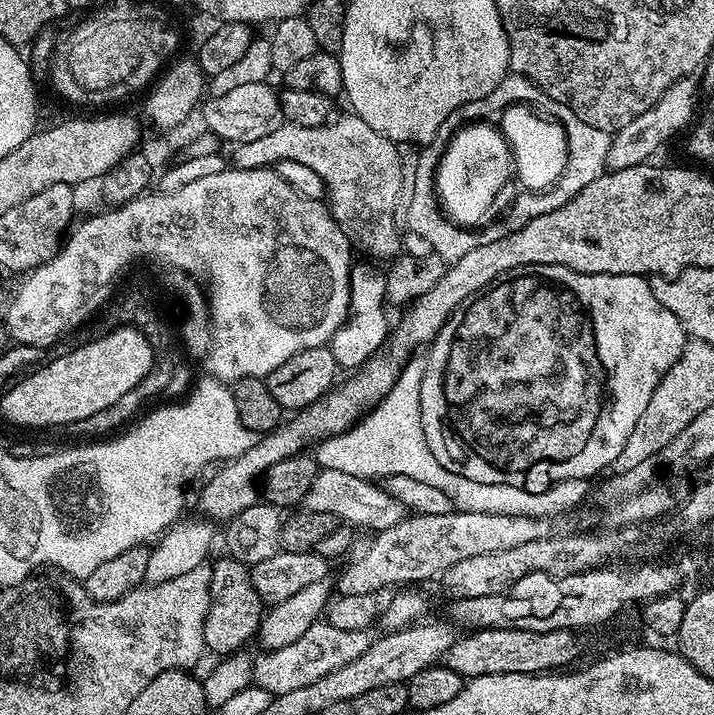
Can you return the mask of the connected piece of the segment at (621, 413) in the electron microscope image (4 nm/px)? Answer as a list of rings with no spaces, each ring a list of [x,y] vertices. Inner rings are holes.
[[[527,264],[515,268],[490,281],[481,292],[466,298],[462,306],[452,311],[450,318],[427,349],[429,352],[424,360],[420,399],[422,430],[426,434],[426,442],[434,458],[438,458],[438,462],[442,462],[446,470],[462,474],[462,478],[470,478],[470,482],[509,484],[528,492],[538,492],[542,488],[552,487],[557,480],[588,480],[598,475],[603,468],[611,469],[615,465],[618,454],[622,454],[622,446],[626,446],[626,438],[630,438],[642,410],[646,410],[650,402],[650,394],[654,394],[658,382],[662,382],[674,362],[678,362],[685,343],[684,323],[674,314],[670,314],[670,310],[666,310],[666,306],[662,306],[658,298],[654,298],[651,283],[644,276],[615,276],[605,272],[586,274],[553,264]]]

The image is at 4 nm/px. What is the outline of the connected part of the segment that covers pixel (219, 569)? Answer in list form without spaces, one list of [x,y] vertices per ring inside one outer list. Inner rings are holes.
[[[231,558],[215,561],[210,578],[210,610],[206,614],[204,627],[204,647],[209,653],[217,652],[217,657],[227,658],[241,651],[248,639],[260,630],[266,605],[252,588],[252,574],[249,565]]]

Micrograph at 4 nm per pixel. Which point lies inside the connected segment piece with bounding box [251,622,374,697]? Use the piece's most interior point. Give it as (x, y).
(323, 648)

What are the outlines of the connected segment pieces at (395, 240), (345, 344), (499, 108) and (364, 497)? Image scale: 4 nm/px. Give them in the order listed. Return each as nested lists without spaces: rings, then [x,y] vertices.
[[[355,114],[348,116],[337,115],[322,126],[298,126],[287,122],[278,126],[278,130],[255,139],[254,142],[237,144],[231,150],[231,163],[237,168],[266,168],[275,166],[284,159],[293,159],[314,170],[318,178],[324,180],[326,203],[328,211],[338,222],[342,234],[351,242],[353,249],[365,252],[365,257],[373,261],[391,261],[401,255],[402,252],[402,228],[396,225],[396,207],[401,207],[400,191],[406,188],[406,172],[404,176],[404,164],[400,161],[397,145],[386,139],[378,130],[370,130],[366,122]]]
[[[370,262],[368,264],[355,263],[351,270],[351,310],[349,317],[345,320],[342,327],[339,328],[332,336],[328,343],[331,353],[334,354],[337,367],[341,369],[348,368],[347,370],[354,370],[363,367],[365,361],[370,357],[376,355],[381,348],[385,345],[387,338],[390,334],[390,322],[386,320],[384,312],[387,296],[385,294],[385,278],[386,274],[377,265]]]
[[[515,74],[505,76],[504,83],[499,84],[494,90],[490,90],[490,94],[486,94],[486,98],[475,100],[458,110],[454,110],[450,114],[450,118],[454,118],[456,122],[462,120],[462,118],[470,118],[470,124],[482,122],[485,126],[490,126],[493,122],[500,122],[508,108],[517,106],[524,106],[530,111],[540,113],[543,117],[561,124],[568,139],[566,176],[567,179],[570,178],[576,183],[577,189],[582,189],[590,182],[594,182],[605,171],[610,142],[612,141],[611,135],[598,130],[594,126],[586,126],[586,122],[582,122],[582,118],[578,118],[578,114],[574,114],[574,110],[562,106],[562,102],[554,102],[554,98],[547,96],[538,85],[533,84],[531,80],[524,76]]]
[[[320,468],[317,476],[308,484],[308,492],[303,493],[302,504],[309,512],[318,514],[334,514],[337,521],[348,526],[372,528],[373,533],[390,530],[390,526],[398,526],[407,515],[407,508],[396,498],[386,494],[384,488],[371,479],[354,474],[345,474],[342,470]]]

